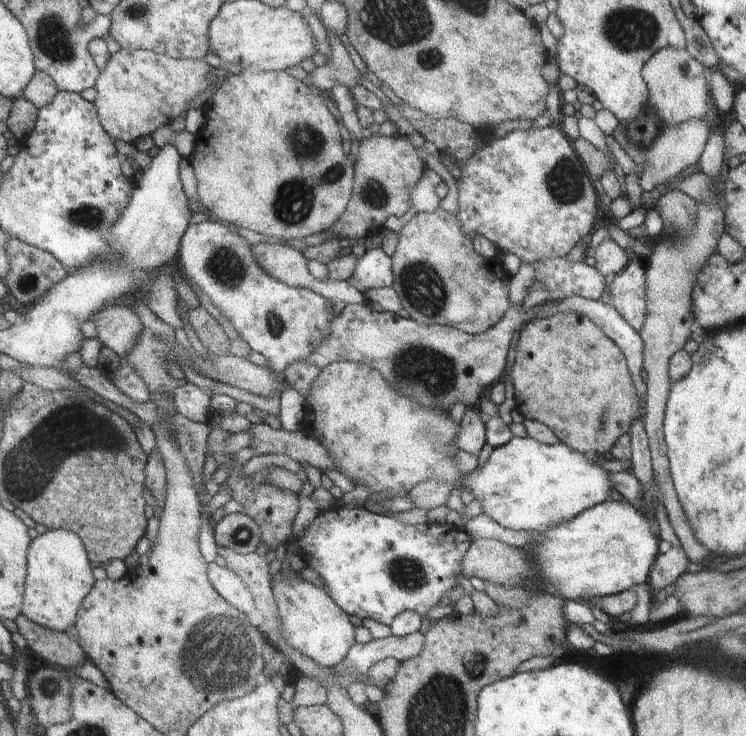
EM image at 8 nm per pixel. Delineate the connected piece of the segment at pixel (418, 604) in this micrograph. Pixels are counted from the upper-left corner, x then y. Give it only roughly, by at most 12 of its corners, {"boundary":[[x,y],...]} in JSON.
{"boundary":[[338,506],[295,540],[347,614],[452,596],[473,542]]}

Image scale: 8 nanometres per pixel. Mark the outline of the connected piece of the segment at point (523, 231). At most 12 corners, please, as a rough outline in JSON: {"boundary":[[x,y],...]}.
{"boundary":[[560,128],[461,162],[458,219],[522,263],[591,230],[593,181]]}

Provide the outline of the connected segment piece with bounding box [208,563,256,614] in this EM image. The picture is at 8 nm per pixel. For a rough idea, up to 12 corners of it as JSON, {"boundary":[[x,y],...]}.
{"boundary":[[208,563],[217,592],[249,614],[256,607],[251,591],[234,572]]}

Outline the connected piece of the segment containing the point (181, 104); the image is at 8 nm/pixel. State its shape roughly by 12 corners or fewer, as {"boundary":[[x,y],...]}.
{"boundary":[[121,48],[96,84],[109,136],[133,145],[212,86],[205,59]]}

